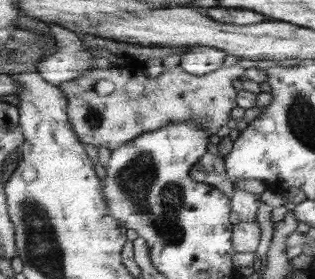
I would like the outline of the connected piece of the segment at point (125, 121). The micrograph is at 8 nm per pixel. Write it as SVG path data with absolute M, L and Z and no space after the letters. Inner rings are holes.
M92 48L95 65L74 81L60 85L69 100L69 120L73 124L77 136L86 145L94 147L106 147L111 151L122 147L124 144L136 139L139 135L149 131L156 131L161 127L169 126L171 123L186 122L202 126L210 135L218 133L220 127L228 123L232 118L233 109L238 107L238 89L234 87L234 79L246 73L246 67L234 64L222 66L211 74L198 76L184 71L182 66L174 69L164 69L160 74L150 76L145 72L147 62L137 62L130 59L130 56L120 56L110 51ZM110 81L113 83L114 91L110 95L102 95L96 87L96 83Z

